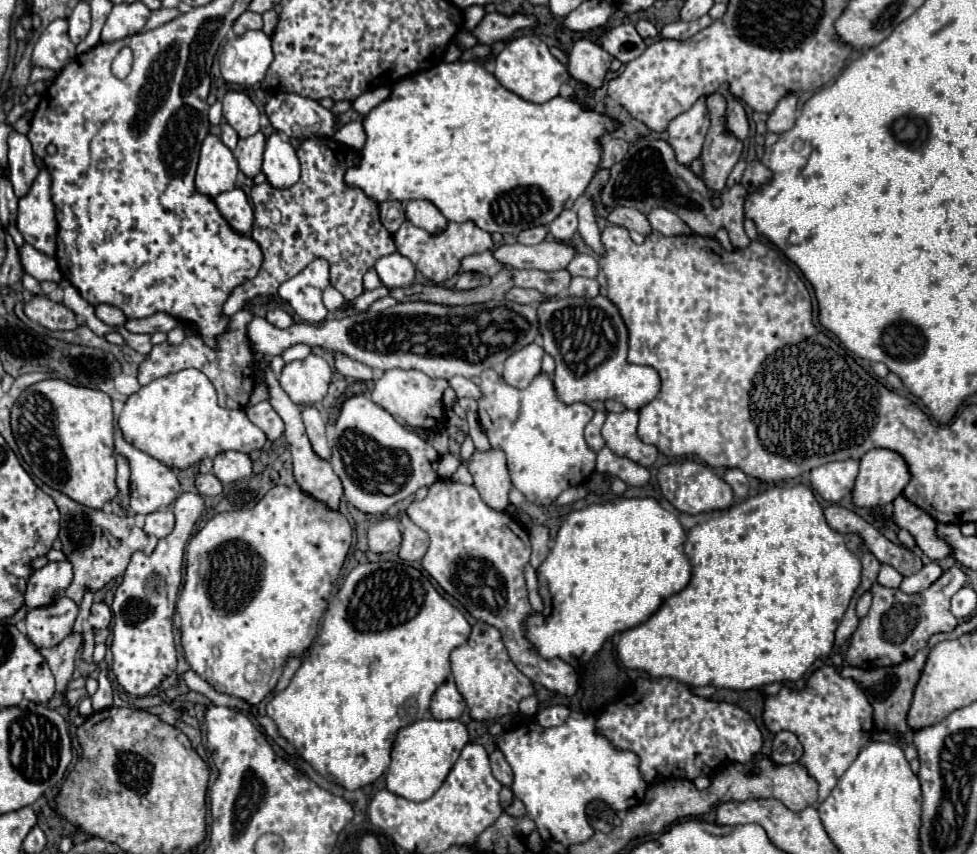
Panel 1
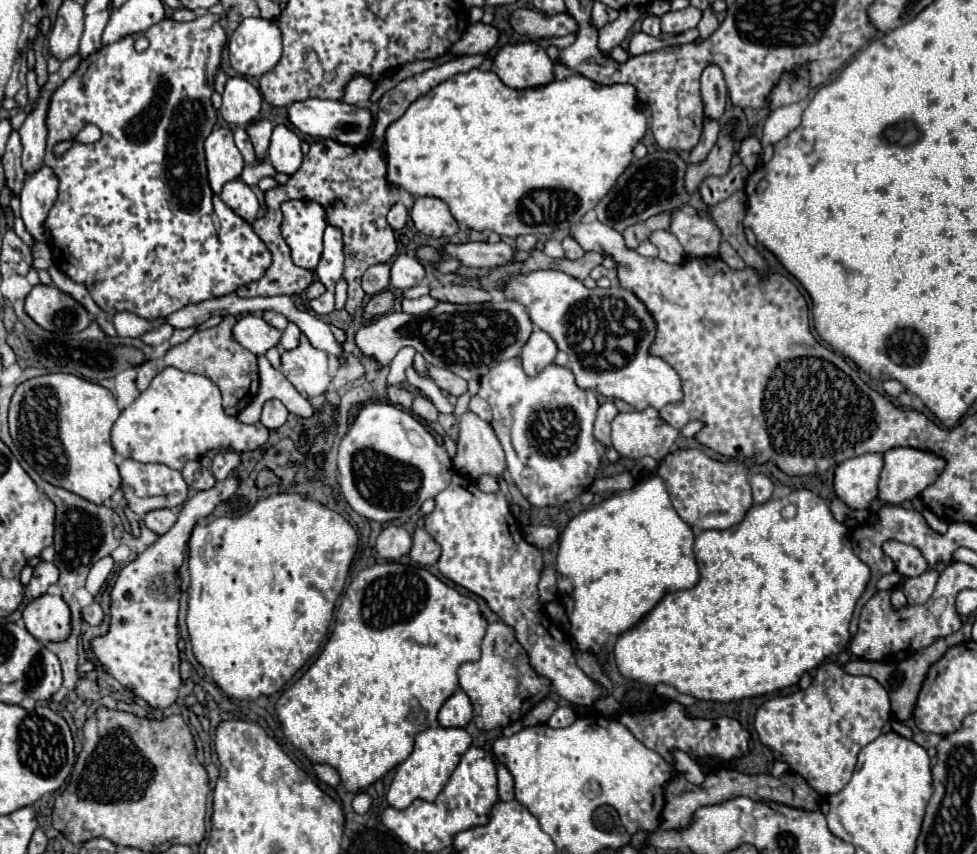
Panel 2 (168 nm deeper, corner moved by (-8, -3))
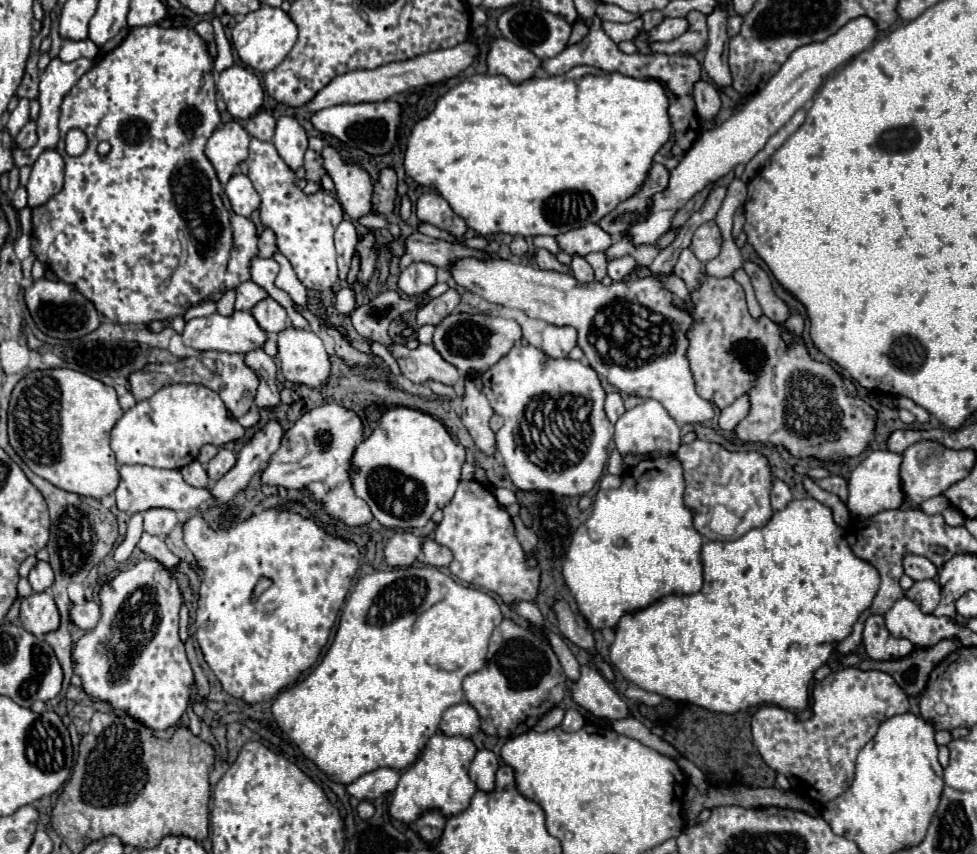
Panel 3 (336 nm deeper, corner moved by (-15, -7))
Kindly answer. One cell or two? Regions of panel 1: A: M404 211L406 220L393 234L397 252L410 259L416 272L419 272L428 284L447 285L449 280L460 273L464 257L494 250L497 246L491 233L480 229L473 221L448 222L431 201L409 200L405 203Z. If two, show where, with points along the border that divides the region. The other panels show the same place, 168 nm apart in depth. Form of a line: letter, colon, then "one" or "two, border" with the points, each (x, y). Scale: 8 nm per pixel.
A: two, border (406, 220), (410, 220), (431, 233), (440, 232), (448, 222)

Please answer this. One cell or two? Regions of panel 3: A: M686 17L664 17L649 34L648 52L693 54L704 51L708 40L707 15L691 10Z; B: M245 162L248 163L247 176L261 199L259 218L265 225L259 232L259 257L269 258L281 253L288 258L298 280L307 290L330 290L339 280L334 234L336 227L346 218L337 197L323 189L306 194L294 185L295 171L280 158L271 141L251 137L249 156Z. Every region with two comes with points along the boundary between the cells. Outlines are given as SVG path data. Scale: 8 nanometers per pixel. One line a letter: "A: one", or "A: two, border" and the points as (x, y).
A: two, border (688, 20), (687, 29), (677, 37), (667, 41), (648, 42)
B: two, border (265, 228), (269, 228), (275, 235), (276, 246), (279, 252)

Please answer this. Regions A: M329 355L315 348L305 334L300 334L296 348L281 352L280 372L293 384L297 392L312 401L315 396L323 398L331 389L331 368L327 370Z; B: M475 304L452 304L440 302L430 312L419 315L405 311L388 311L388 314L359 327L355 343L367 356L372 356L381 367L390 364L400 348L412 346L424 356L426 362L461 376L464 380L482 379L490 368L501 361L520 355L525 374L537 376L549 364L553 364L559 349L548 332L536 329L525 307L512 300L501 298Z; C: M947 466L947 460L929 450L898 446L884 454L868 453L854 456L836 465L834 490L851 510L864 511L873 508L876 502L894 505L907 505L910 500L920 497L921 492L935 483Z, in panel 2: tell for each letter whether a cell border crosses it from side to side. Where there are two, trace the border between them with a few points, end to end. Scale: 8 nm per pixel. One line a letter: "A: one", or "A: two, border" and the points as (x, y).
A: one
B: two, border (535, 328), (519, 350), (520, 354)
C: two, border (884, 454), (877, 484), (877, 501)

